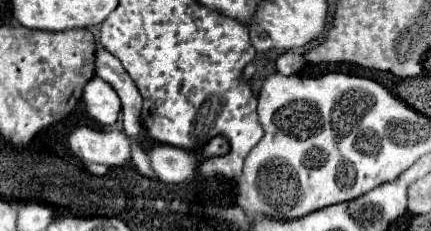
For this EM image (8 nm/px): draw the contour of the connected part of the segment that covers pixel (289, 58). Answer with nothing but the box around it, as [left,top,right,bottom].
[276,51,306,75]

